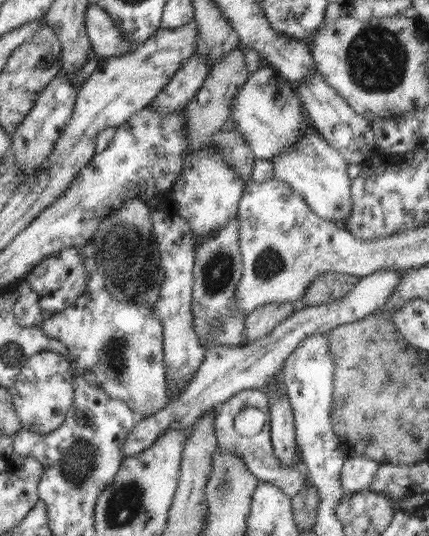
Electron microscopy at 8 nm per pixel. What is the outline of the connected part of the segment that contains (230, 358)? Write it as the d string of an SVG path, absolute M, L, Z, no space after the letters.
M376 271L372 275L360 277L358 283L349 291L348 295L332 303L322 306L306 306L302 310L292 313L284 322L280 323L270 334L257 341L247 343L244 347L205 347L204 360L198 367L196 374L188 383L184 393L173 402L159 409L156 413L143 418L136 423L133 431L129 431L126 441L122 445L122 452L126 456L140 454L150 448L159 435L164 435L173 427L190 429L205 411L210 411L232 396L246 389L256 389L266 393L268 382L276 373L282 372L283 363L292 355L292 351L300 345L302 339L312 335L326 334L332 329L346 323L353 323L374 313L380 313L386 300L393 294L395 287L401 280L402 271Z

